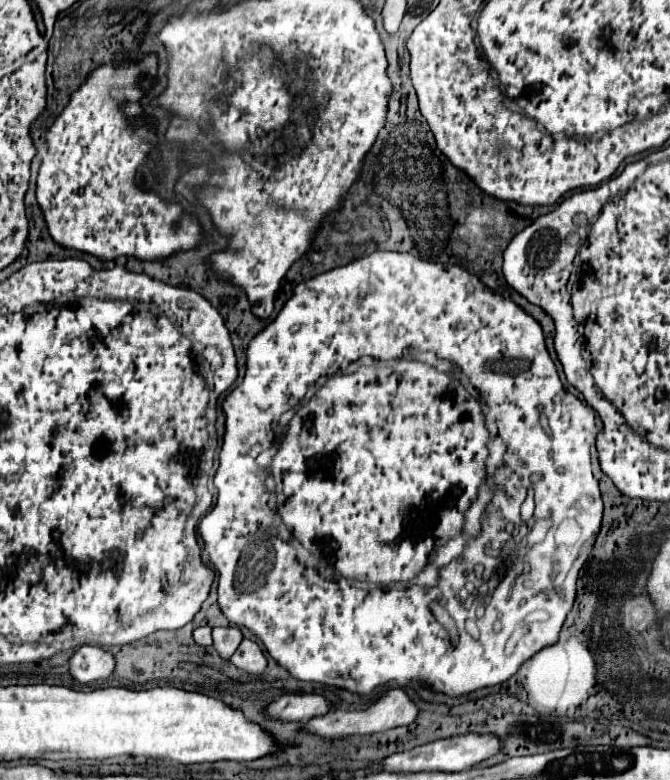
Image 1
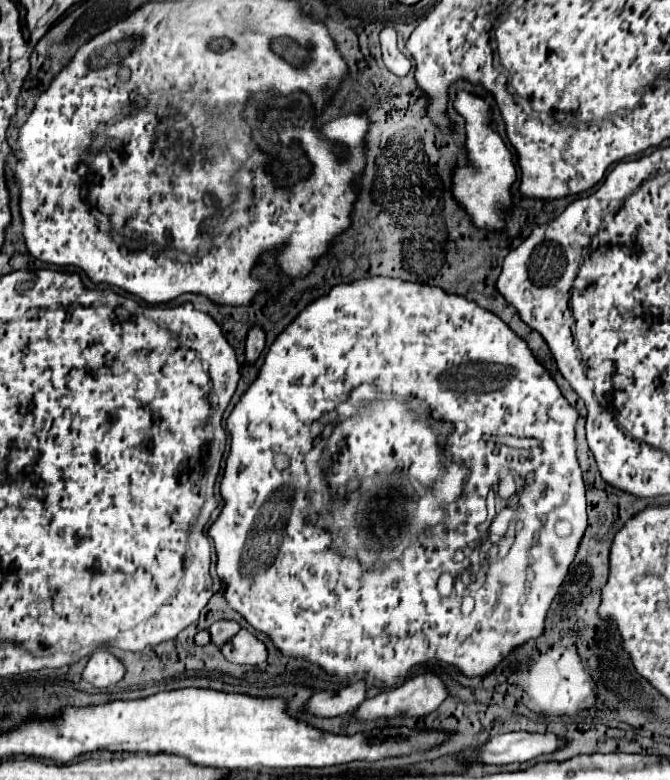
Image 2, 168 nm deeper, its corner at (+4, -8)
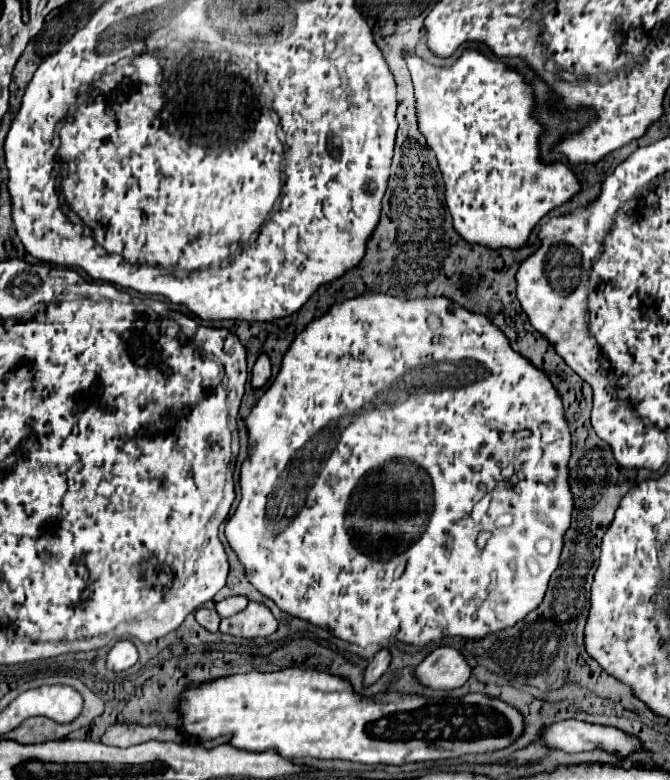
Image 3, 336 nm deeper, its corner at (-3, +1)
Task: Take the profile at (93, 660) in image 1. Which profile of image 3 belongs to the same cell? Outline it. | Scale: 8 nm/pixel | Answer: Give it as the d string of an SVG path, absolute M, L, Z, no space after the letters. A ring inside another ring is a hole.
M126 639L114 643L114 647L106 655L106 667L114 673L130 669L136 661L138 661L138 651L136 651L134 643L126 641Z

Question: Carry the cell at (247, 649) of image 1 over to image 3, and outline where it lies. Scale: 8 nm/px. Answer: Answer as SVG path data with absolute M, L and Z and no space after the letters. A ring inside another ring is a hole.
M250 601L244 611L238 613L238 617L228 617L222 619L220 623L220 633L228 633L240 639L258 639L258 637L270 637L276 633L278 621L260 603Z

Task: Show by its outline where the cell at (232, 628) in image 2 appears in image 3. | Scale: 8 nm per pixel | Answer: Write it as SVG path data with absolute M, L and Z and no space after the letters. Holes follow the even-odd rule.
M228 597L216 605L216 611L222 619L226 619L226 617L232 617L232 615L244 611L246 605L248 605L246 597Z

